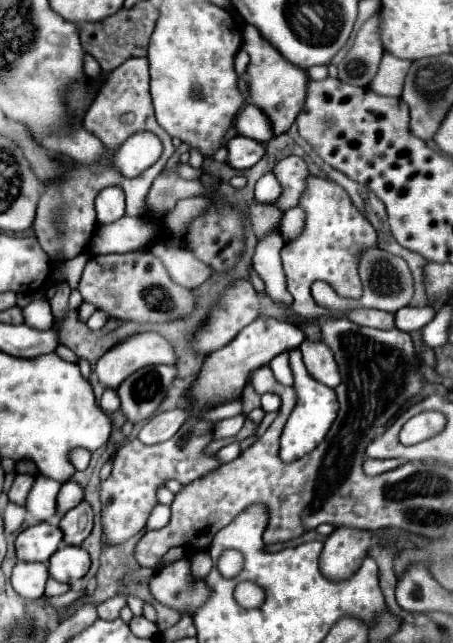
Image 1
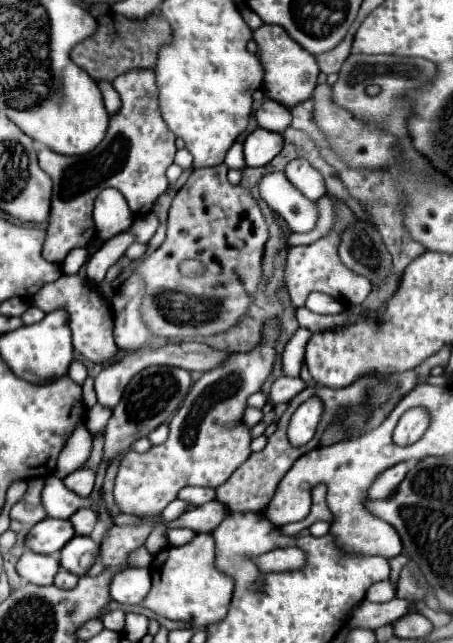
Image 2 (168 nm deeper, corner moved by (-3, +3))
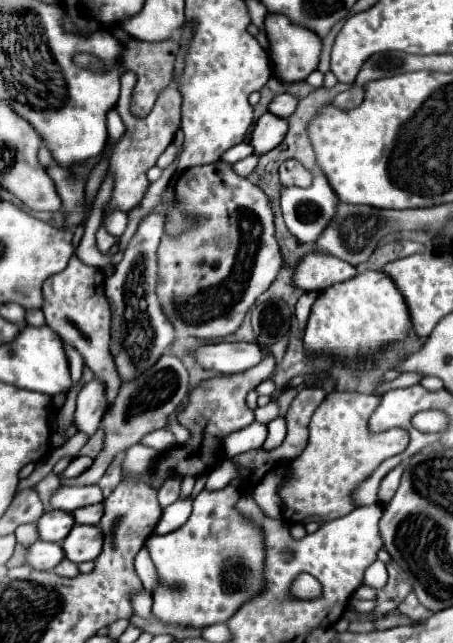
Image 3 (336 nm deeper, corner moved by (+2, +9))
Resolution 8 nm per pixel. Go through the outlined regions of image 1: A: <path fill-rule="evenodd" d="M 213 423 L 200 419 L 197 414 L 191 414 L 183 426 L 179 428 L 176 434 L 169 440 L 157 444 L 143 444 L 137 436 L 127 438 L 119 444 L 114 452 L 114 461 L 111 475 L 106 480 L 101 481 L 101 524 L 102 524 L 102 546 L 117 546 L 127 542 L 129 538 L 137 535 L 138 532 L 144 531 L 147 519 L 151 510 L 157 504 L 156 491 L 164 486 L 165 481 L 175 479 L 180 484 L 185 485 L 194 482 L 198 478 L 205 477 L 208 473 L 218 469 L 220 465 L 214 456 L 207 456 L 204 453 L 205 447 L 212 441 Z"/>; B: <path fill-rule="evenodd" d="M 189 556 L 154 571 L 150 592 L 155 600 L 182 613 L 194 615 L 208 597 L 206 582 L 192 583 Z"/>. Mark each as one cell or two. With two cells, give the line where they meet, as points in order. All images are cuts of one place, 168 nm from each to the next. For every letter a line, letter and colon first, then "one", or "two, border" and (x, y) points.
A: one
B: one

